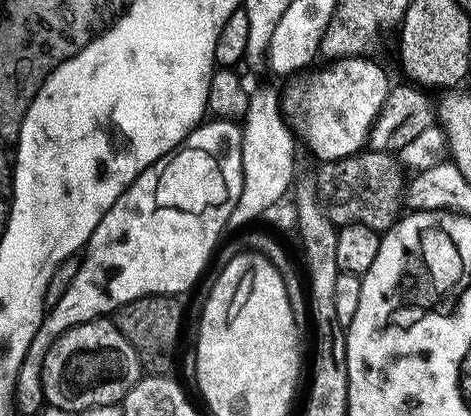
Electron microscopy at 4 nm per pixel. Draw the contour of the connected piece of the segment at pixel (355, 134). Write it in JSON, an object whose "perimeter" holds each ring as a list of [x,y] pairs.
{"perimeter":[[[361,57],[335,61],[323,74],[322,80],[323,84],[312,85],[306,96],[310,103],[310,113],[306,120],[311,124],[306,138],[319,156],[319,161],[329,162],[357,156],[367,147],[374,120],[382,110],[382,103],[386,101],[392,83],[380,65],[373,64],[370,58]]]}

